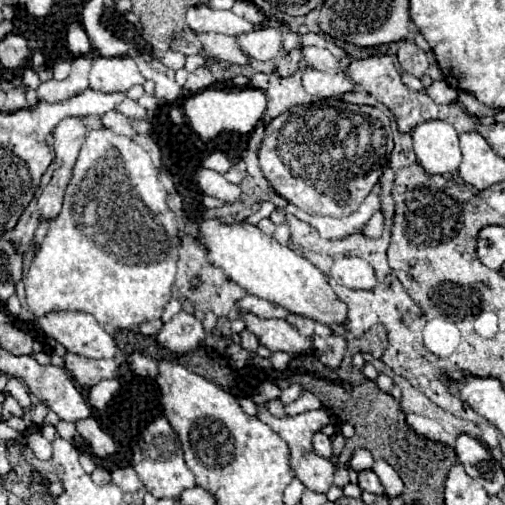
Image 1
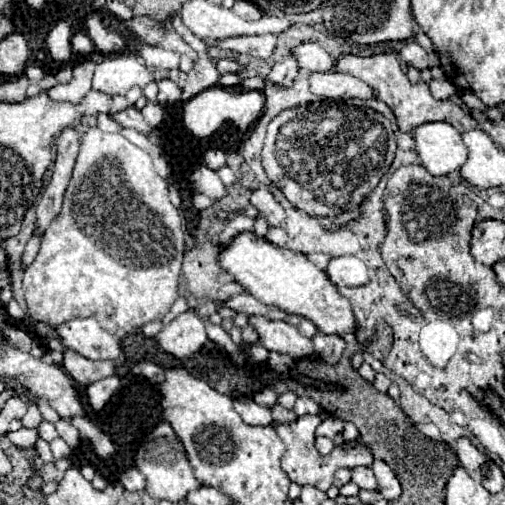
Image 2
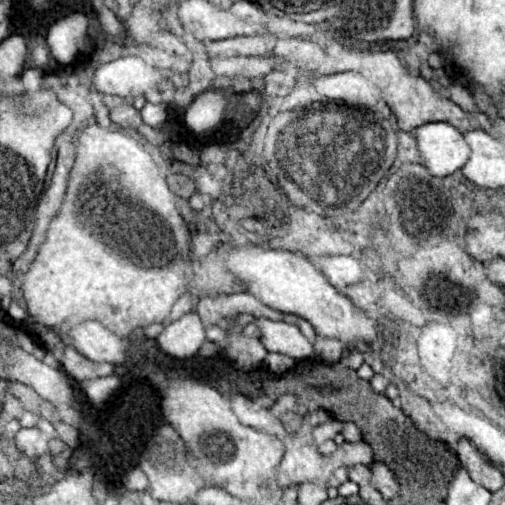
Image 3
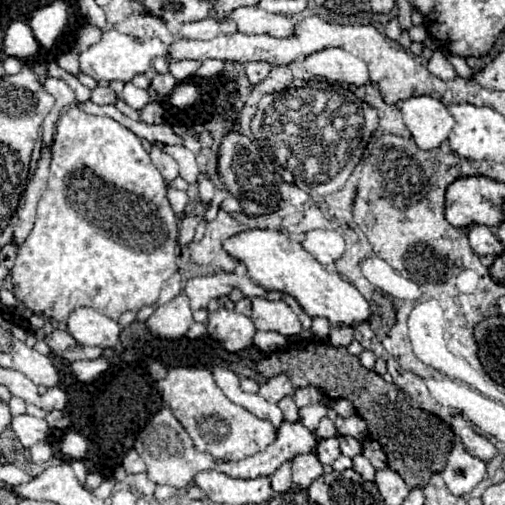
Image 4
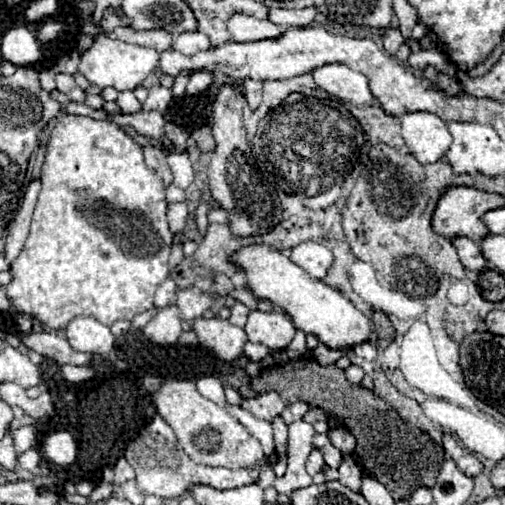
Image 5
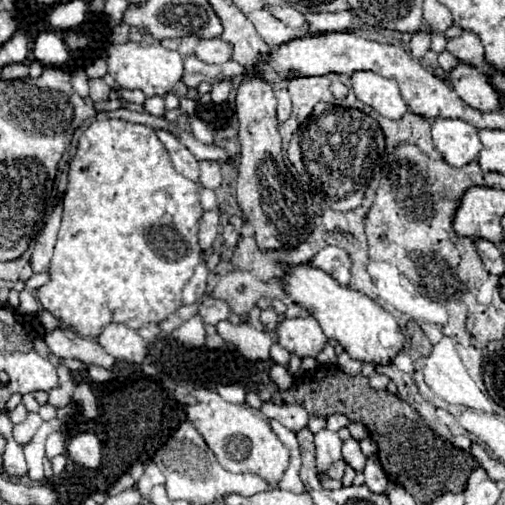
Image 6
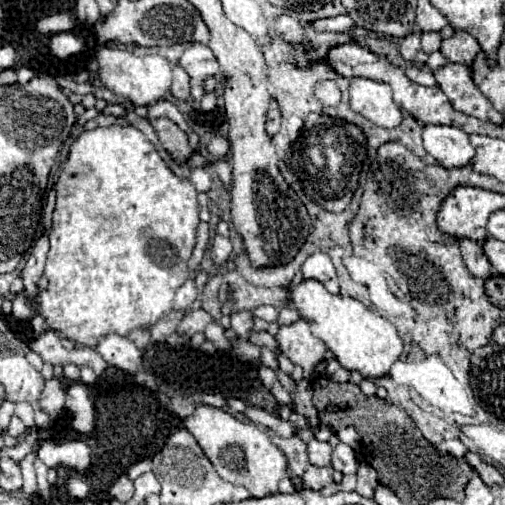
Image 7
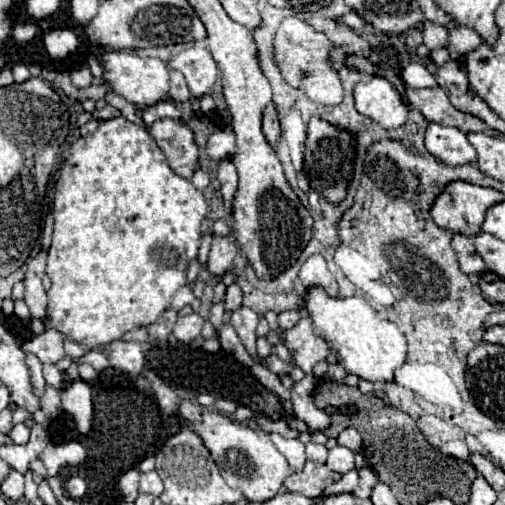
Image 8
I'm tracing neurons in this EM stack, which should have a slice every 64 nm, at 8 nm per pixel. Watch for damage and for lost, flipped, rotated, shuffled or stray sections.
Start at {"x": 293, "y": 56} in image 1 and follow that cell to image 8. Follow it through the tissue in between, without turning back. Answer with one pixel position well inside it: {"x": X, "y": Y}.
{"x": 271, "y": 124}

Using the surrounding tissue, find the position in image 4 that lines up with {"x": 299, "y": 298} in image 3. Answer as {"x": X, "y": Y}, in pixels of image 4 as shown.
{"x": 287, "y": 275}

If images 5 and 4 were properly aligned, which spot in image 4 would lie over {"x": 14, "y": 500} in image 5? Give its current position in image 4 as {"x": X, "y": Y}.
{"x": 27, "y": 496}

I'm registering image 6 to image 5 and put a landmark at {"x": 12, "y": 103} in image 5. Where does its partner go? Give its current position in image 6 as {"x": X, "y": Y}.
{"x": 41, "y": 106}

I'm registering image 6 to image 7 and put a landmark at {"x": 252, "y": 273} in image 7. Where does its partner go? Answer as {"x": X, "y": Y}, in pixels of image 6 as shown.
{"x": 261, "y": 267}

